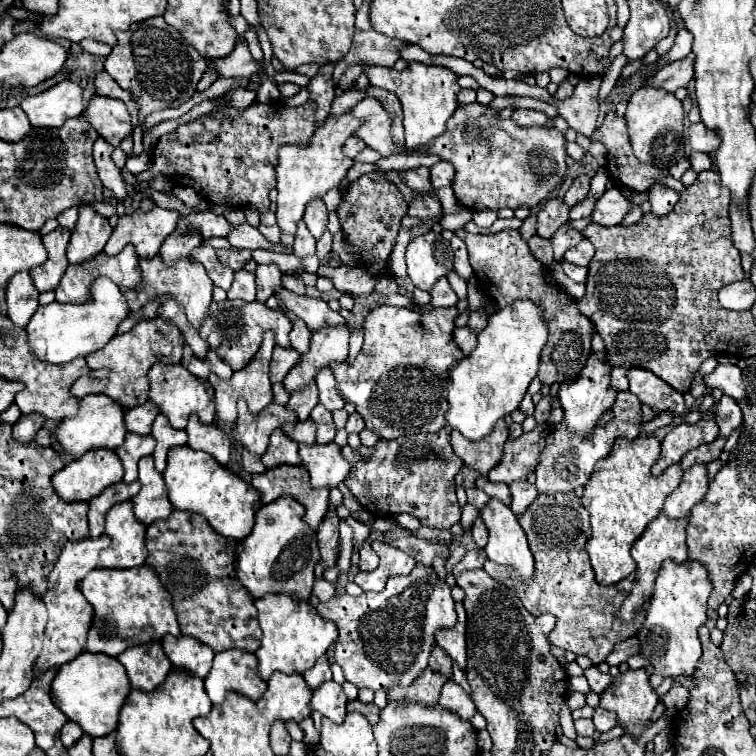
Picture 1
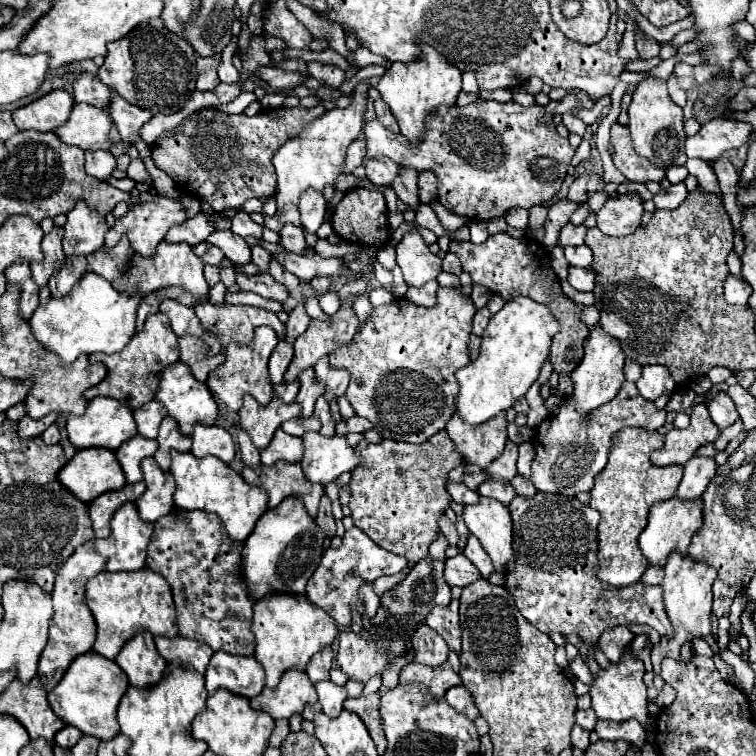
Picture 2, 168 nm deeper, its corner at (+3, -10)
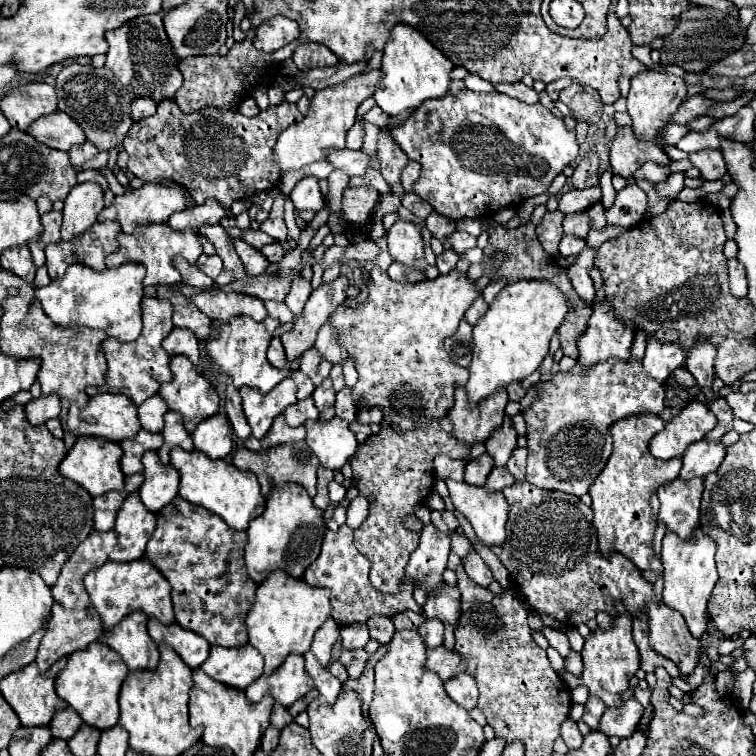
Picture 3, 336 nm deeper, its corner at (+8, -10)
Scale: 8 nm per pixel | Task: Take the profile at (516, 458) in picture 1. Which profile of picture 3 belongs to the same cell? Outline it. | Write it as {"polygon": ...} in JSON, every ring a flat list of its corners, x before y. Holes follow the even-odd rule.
{"polygon":[[506,416,506,420,502,422,500,430,496,434,492,434,492,440,486,442,486,452,492,456,494,466,506,466,508,458,512,456,514,448,516,448,516,430,512,428,510,416]]}

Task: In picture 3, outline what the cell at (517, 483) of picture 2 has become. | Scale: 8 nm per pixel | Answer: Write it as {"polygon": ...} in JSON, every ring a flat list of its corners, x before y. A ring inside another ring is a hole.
{"polygon":[[516,448,512,452,512,458,508,460,506,468,516,478,516,482,524,482,524,478,526,478,526,448]]}

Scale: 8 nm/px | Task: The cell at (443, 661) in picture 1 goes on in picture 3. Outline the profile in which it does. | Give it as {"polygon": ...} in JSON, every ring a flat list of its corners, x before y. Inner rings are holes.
{"polygon":[[424,620,422,626,418,628,418,634,422,636,426,648,438,648,442,646,442,634,444,634,444,624,436,620]]}

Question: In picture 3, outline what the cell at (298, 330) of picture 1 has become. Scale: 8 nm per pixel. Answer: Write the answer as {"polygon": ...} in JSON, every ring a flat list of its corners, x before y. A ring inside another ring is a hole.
{"polygon":[[294,278,294,280,292,280,290,292,288,292,284,304,292,310,294,320,298,320,298,318,302,316,302,310,304,310,304,304,306,304,310,292,312,292,310,282,306,282,306,280,302,280,302,278]]}

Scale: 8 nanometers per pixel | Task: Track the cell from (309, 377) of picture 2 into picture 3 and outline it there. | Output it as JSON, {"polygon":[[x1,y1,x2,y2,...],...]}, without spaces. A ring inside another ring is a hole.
{"polygon":[[314,348,308,350,308,354,302,354,302,356,300,356,300,370,302,370,316,386,320,386,320,384,328,378,330,368,332,368,332,364,330,364,330,362,324,362,324,358,320,358]]}

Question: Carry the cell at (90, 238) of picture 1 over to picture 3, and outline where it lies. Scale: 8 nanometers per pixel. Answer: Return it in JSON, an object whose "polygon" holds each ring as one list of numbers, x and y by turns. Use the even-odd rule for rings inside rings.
{"polygon":[[94,182,76,184,68,198,64,200,64,222,62,222,62,240,70,242,82,236,98,220,102,212,102,190]]}

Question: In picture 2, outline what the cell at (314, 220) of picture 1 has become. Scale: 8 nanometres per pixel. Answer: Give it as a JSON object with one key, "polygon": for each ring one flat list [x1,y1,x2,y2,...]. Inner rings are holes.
{"polygon":[[305,190,305,194,301,194,299,212,301,212,301,222,305,230,315,232,323,224,325,210,327,210,327,202,323,194,317,194,317,190]]}

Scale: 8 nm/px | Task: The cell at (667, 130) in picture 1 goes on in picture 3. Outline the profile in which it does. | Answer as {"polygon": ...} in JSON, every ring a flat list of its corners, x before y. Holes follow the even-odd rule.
{"polygon":[[648,70,648,72,632,78,632,86,630,86,630,94,628,94,628,114,632,118,634,136,638,140,654,142,656,146,666,148,668,144,662,140,662,132,670,124,672,116,676,114,676,110,684,102,684,98,686,98,686,82,672,74,660,74,660,72]]}

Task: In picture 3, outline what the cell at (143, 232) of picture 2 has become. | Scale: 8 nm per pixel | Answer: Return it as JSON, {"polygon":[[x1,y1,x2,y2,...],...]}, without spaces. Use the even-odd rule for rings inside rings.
{"polygon":[[146,182,138,190,116,196,112,204,116,208,116,222,122,226,124,234,134,234,134,230,140,226,164,224,170,214,186,208,182,188,176,182]]}

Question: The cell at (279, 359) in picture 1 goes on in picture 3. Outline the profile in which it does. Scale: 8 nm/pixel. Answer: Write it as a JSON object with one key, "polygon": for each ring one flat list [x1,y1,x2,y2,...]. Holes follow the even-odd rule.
{"polygon":[[272,338,270,342,270,348,268,348,268,362,274,366,274,368,290,368,297,370,299,367,300,357,294,360,294,362,286,362,286,354,284,354,284,346,280,342,280,338]]}

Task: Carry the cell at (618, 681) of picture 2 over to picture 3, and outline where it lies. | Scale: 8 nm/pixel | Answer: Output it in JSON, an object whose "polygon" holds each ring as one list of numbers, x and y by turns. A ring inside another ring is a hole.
{"polygon":[[620,614,612,622,614,622,614,626,608,632,594,630,586,638,586,644,582,650,584,672,580,676,562,674,562,678,570,688,586,686,590,690,590,696,600,698,606,704,606,708,620,708,622,694,626,692,630,678,640,668,640,658,638,658,638,646,634,644,634,638,632,638,632,620,628,618,628,614]]}

